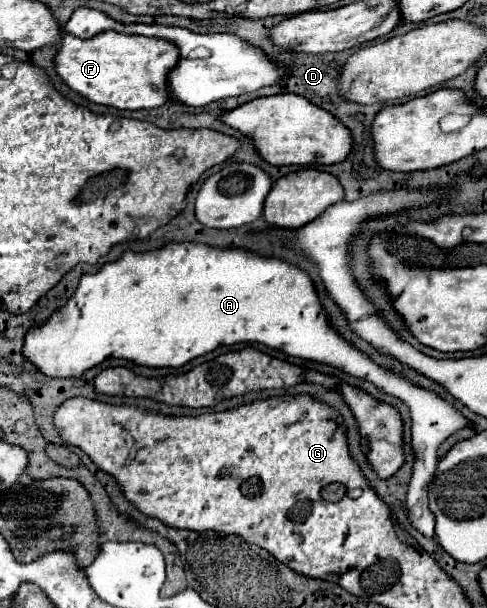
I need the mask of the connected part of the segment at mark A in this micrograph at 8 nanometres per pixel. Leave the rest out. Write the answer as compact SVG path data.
M169 244L159 250L135 254L125 252L117 262L101 266L95 274L83 274L77 290L45 324L31 328L23 342L23 358L49 378L77 378L107 358L123 358L147 368L181 368L189 360L213 352L217 346L233 346L241 342L259 342L281 350L287 356L319 362L343 370L349 376L375 384L381 392L399 398L411 414L411 448L415 452L411 480L405 498L409 522L427 538L433 536L435 518L427 508L427 484L437 468L437 448L455 430L467 424L465 418L437 394L413 386L405 378L391 374L371 362L369 356L349 346L327 322L311 278L277 258L261 258L247 250L211 248L207 244Z

